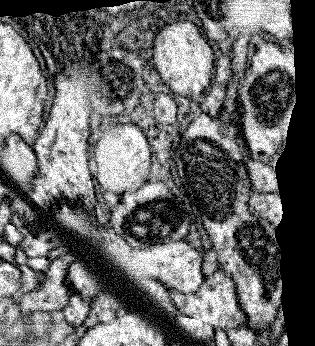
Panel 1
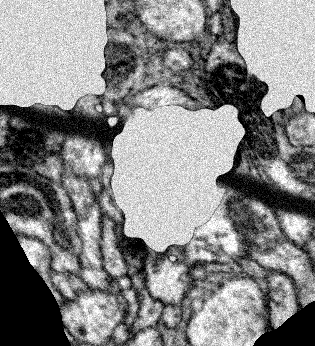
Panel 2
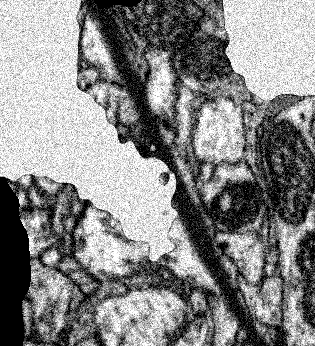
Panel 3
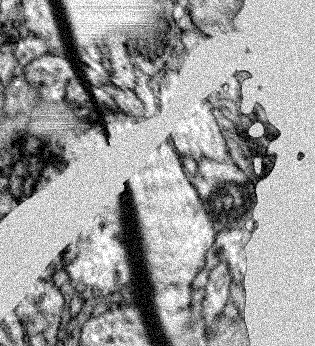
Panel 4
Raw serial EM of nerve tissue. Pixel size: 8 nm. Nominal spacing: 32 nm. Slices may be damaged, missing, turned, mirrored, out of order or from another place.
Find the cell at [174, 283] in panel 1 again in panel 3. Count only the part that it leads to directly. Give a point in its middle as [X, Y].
[248, 255]

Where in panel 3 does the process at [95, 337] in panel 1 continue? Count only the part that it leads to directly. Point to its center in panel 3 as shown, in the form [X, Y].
[138, 327]

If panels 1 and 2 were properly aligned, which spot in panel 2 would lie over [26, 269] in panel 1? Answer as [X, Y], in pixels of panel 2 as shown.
[118, 293]

